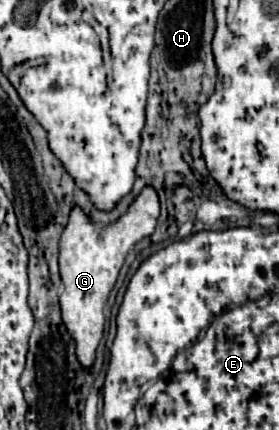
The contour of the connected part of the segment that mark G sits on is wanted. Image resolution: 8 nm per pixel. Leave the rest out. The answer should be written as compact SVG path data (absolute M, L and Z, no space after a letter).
M146 186L134 200L134 204L128 208L128 212L114 224L108 224L108 228L102 234L94 232L92 222L88 220L88 216L84 216L84 212L80 212L80 208L72 210L70 220L60 238L58 264L64 284L64 292L60 296L60 312L68 334L76 342L76 358L82 364L82 368L90 368L94 362L96 346L100 344L104 334L104 304L108 302L110 290L116 284L126 254L142 238L152 236L158 216L160 202L154 188L150 186Z

